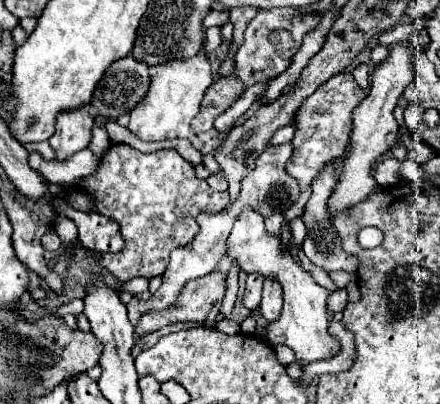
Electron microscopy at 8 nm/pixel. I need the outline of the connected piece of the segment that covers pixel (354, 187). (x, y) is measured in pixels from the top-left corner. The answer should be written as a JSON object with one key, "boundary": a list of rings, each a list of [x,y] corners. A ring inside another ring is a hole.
{"boundary":[[[418,29],[412,37],[392,43],[392,47],[388,49],[388,57],[382,59],[374,67],[370,93],[352,113],[354,127],[352,127],[352,135],[350,135],[350,149],[348,149],[348,155],[344,159],[344,169],[342,169],[340,179],[338,179],[338,187],[334,189],[334,195],[330,197],[330,213],[344,211],[344,209],[360,203],[360,199],[366,199],[376,189],[376,183],[372,181],[370,165],[386,149],[390,149],[390,145],[394,145],[398,141],[398,123],[394,119],[394,107],[396,107],[400,95],[404,93],[406,85],[412,83],[412,79],[414,79],[412,55],[418,47],[422,47],[422,43],[416,39],[416,35],[422,31],[424,29]]]}

